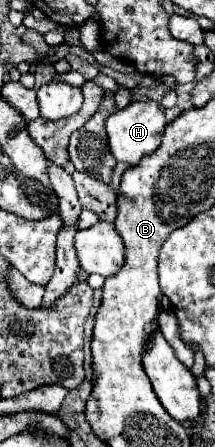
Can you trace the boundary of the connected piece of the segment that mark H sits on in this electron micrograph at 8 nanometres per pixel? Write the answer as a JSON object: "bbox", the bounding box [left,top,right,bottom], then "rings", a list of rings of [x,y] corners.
{"bbox":[105,100,165,166],"rings":[[[135,100],[127,108],[111,114],[105,122],[107,126],[107,136],[109,136],[109,148],[111,154],[117,162],[127,162],[129,166],[139,164],[145,156],[153,154],[163,138],[163,128],[165,128],[165,116],[163,110],[151,102],[151,100]]]}

